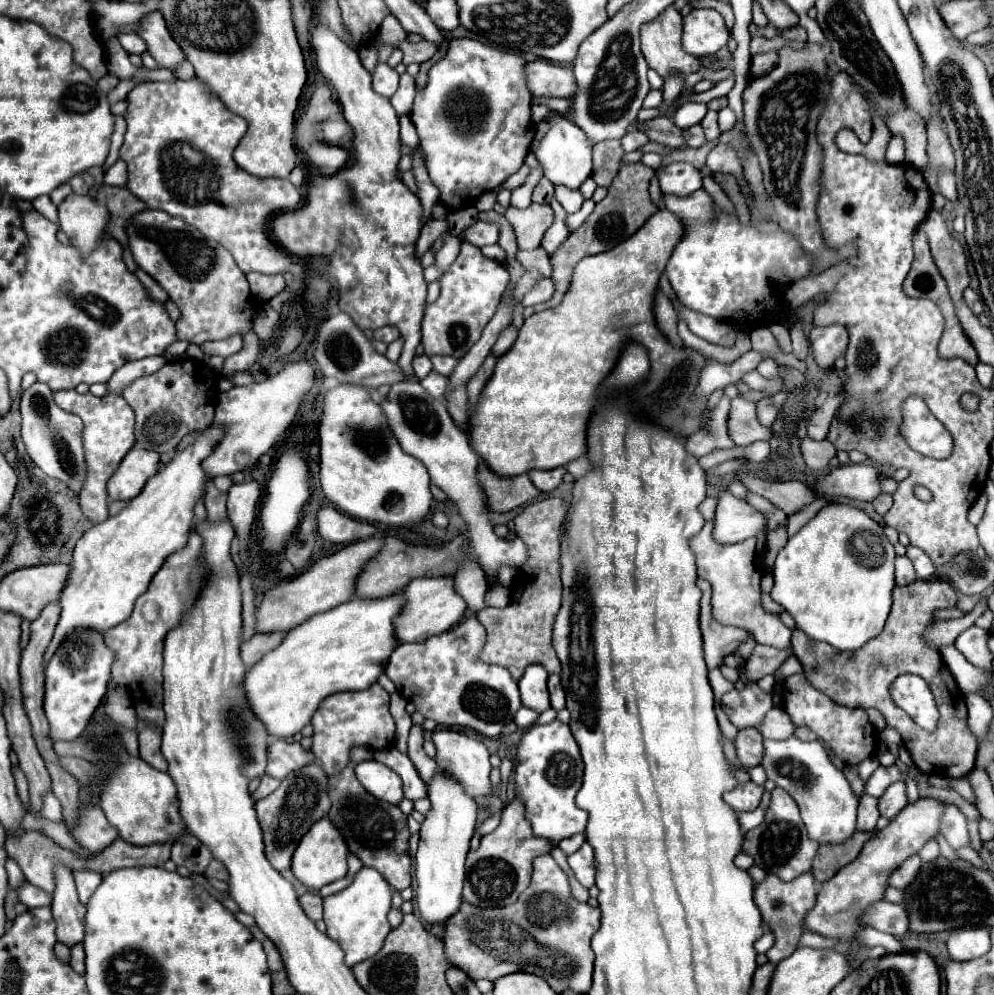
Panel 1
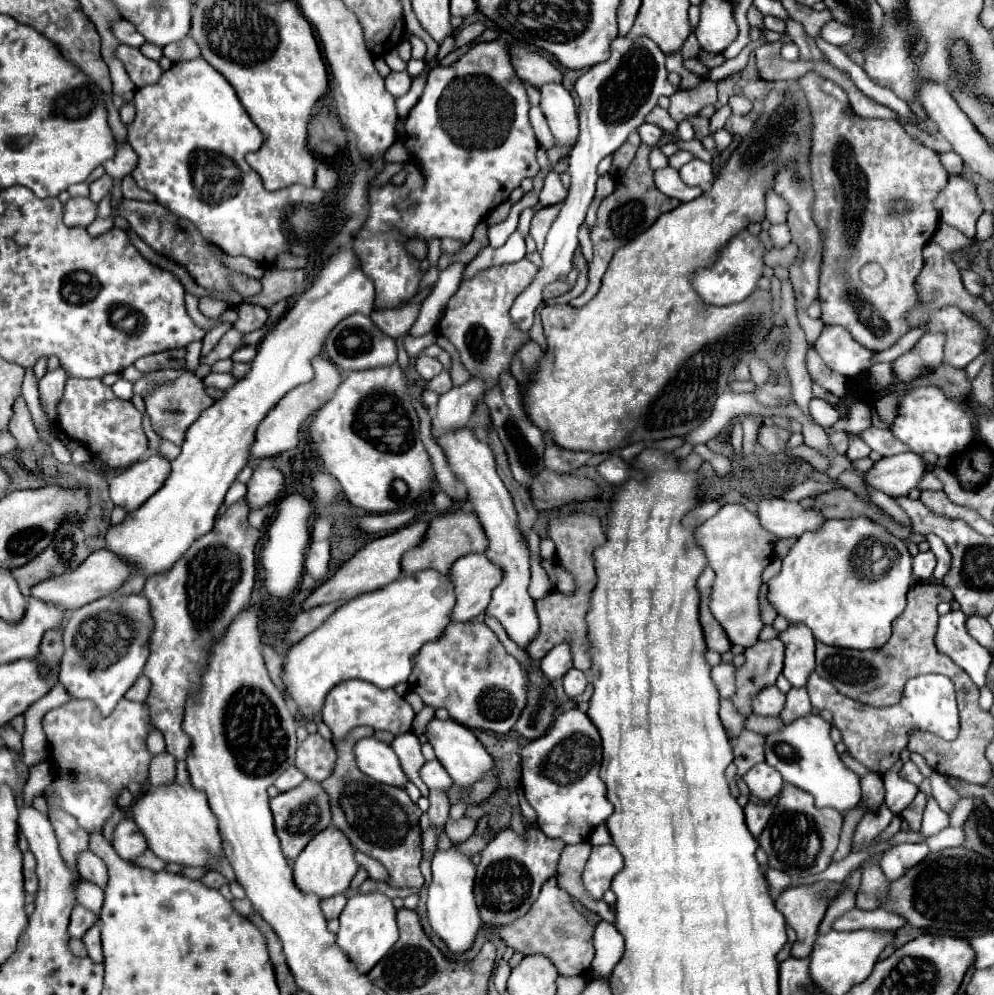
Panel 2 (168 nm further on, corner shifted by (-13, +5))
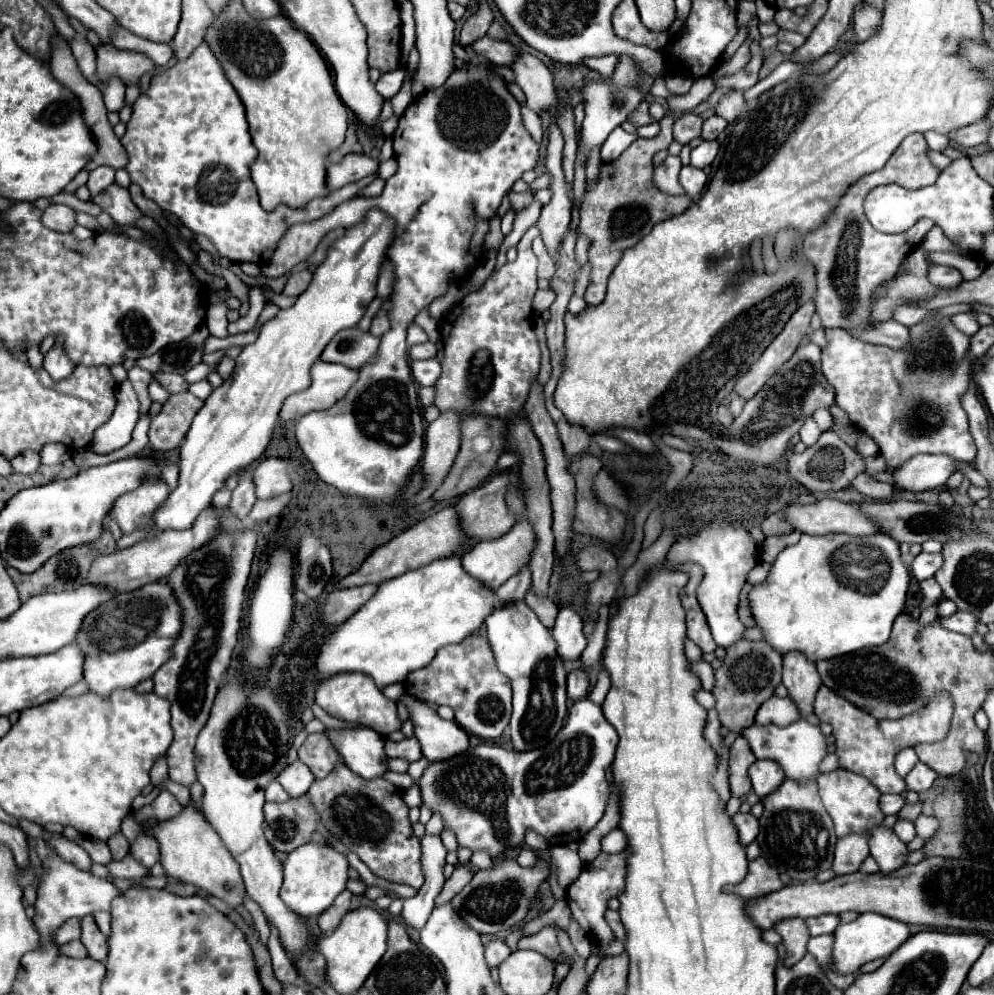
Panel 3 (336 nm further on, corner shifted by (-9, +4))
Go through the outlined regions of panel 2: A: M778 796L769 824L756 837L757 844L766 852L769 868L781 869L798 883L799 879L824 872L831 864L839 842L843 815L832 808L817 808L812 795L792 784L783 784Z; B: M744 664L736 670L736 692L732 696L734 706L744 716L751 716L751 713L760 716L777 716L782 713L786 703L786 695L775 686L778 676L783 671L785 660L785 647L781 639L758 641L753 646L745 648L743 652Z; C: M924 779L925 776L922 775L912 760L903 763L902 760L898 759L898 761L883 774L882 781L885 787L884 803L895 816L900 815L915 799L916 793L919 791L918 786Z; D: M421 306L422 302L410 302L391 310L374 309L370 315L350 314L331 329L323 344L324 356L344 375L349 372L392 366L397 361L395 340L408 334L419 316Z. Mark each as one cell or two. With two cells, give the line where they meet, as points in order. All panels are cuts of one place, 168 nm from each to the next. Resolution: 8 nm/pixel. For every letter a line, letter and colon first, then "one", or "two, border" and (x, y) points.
A: one
B: two, border (774, 685), (767, 684), (753, 695), (750, 699), (751, 712)
C: two, border (903, 763), (898, 770), (898, 774), (917, 786)
D: two, border (370, 315), (369, 317), (373, 323), (394, 340)

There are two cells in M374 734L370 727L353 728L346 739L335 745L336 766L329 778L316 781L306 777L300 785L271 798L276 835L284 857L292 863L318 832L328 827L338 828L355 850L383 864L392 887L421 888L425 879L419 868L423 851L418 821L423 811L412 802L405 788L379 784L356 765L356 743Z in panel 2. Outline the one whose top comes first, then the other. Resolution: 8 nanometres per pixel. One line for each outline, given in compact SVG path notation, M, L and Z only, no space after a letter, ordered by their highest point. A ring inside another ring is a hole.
M357 727L350 731L346 739L335 745L336 766L332 775L321 781L329 793L332 811L331 827L338 828L350 840L355 850L364 852L383 864L388 870L392 887L422 887L425 883L419 868L422 851L421 831L418 821L423 811L412 802L405 788L387 786L371 780L356 765L354 748L364 738L373 737L370 727Z
M308 777L300 785L271 798L270 809L272 809L274 827L280 839L281 850L290 863L296 861L302 849L318 832L331 827L332 811L329 793L326 793L322 787L321 781Z

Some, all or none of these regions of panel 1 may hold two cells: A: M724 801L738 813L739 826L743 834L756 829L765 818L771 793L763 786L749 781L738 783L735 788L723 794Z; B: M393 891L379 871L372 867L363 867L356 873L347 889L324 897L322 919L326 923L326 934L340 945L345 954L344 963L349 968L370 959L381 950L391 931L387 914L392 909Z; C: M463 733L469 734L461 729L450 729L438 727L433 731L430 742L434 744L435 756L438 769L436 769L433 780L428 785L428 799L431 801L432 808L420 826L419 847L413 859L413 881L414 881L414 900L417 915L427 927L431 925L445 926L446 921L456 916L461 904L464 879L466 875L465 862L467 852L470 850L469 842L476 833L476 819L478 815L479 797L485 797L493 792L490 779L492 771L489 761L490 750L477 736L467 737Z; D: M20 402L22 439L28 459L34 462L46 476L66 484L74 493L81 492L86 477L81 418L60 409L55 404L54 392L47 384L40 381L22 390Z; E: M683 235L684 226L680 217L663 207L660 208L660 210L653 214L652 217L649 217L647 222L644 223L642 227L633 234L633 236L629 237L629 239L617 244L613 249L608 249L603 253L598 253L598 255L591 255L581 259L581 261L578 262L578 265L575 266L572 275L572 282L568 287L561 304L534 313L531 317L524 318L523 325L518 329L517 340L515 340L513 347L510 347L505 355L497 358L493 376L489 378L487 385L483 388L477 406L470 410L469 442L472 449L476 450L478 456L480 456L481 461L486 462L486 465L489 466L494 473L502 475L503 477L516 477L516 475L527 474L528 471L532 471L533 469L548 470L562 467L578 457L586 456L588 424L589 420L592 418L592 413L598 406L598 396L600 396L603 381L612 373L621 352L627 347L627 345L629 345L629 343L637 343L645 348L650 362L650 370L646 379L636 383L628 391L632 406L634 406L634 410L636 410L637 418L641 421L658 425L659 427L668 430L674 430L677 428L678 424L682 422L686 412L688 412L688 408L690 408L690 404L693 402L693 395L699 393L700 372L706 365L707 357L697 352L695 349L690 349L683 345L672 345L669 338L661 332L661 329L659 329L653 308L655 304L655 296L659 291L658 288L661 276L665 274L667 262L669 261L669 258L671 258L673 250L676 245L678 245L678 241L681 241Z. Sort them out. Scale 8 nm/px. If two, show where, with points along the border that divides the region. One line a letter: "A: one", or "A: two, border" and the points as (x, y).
A: two, border (764, 790), (754, 809), (741, 811), (738, 814)
B: one
C: two, border (438, 767), (454, 778), (466, 793), (477, 799)
D: one
E: one

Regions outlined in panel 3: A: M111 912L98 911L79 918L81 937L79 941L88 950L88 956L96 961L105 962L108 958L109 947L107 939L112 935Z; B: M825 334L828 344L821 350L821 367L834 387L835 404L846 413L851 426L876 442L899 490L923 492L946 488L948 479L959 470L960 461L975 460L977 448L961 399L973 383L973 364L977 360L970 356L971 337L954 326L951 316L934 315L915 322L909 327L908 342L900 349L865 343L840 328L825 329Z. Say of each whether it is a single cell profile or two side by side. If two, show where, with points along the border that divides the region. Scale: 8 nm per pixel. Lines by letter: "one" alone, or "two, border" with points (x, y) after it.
A: two, border (93, 913), (93, 920), (107, 938)
B: two, border (959, 461), (945, 453), (921, 453), (912, 456), (892, 471)

